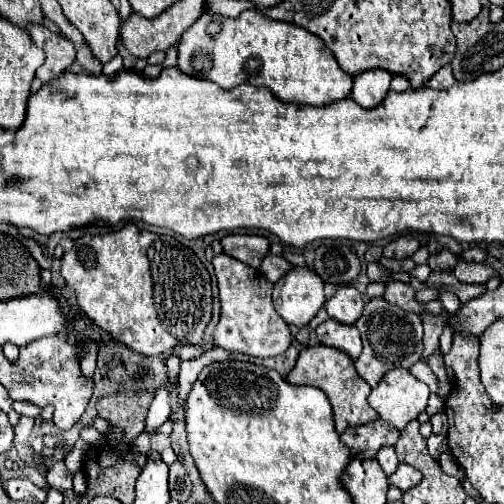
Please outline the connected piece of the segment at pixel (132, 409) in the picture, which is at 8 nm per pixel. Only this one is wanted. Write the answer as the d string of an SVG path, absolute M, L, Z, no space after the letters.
M117 393L101 397L97 401L97 411L99 417L111 421L115 427L123 427L125 445L129 447L131 441L145 429L145 417L151 401L151 393Z

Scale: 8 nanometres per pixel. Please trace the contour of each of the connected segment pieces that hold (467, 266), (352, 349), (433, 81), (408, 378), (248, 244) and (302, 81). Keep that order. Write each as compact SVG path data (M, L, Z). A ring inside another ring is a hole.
M457 263L457 267L454 269L454 275L460 281L465 283L481 284L483 281L487 281L489 277L495 275L495 271L485 265L485 263ZM485 277L485 279L483 279Z
M327 319L327 321L319 323L319 327L315 329L315 335L321 345L337 347L337 349L345 351L353 361L361 353L361 337L353 325L343 325L339 321Z
M445 65L425 85L431 87L431 89L449 89L453 83L455 83L455 79L453 79L453 73L451 73L451 65Z
M391 369L369 395L369 405L381 419L395 425L399 431L427 407L429 387L415 379L407 369Z
M225 235L221 245L227 255L253 269L259 269L263 257L269 253L269 239L263 235Z
M243 11L239 17L229 19L223 15L211 15L203 13L181 37L179 41L179 69L183 73L189 73L193 77L209 79L217 83L223 89L233 89L241 83L257 85L257 87L267 87L271 89L281 101L293 101L301 105L327 105L331 101L339 101L349 97L351 87L353 87L353 77L335 63L335 55L327 45L315 37L313 33L307 33L301 27L295 27L291 23L283 21L273 21L265 17L259 11Z

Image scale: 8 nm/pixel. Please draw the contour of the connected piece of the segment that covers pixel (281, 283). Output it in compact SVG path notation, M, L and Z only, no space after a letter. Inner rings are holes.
M293 267L273 287L277 313L291 325L307 325L325 305L325 283L311 267Z

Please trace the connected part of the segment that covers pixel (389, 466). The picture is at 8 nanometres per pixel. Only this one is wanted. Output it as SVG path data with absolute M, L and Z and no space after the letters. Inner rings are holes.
M383 447L383 449L379 449L377 461L379 461L379 465L383 467L383 471L385 471L387 475L391 475L391 473L397 469L397 465L399 465L399 459L397 459L397 455L395 455L395 447Z

